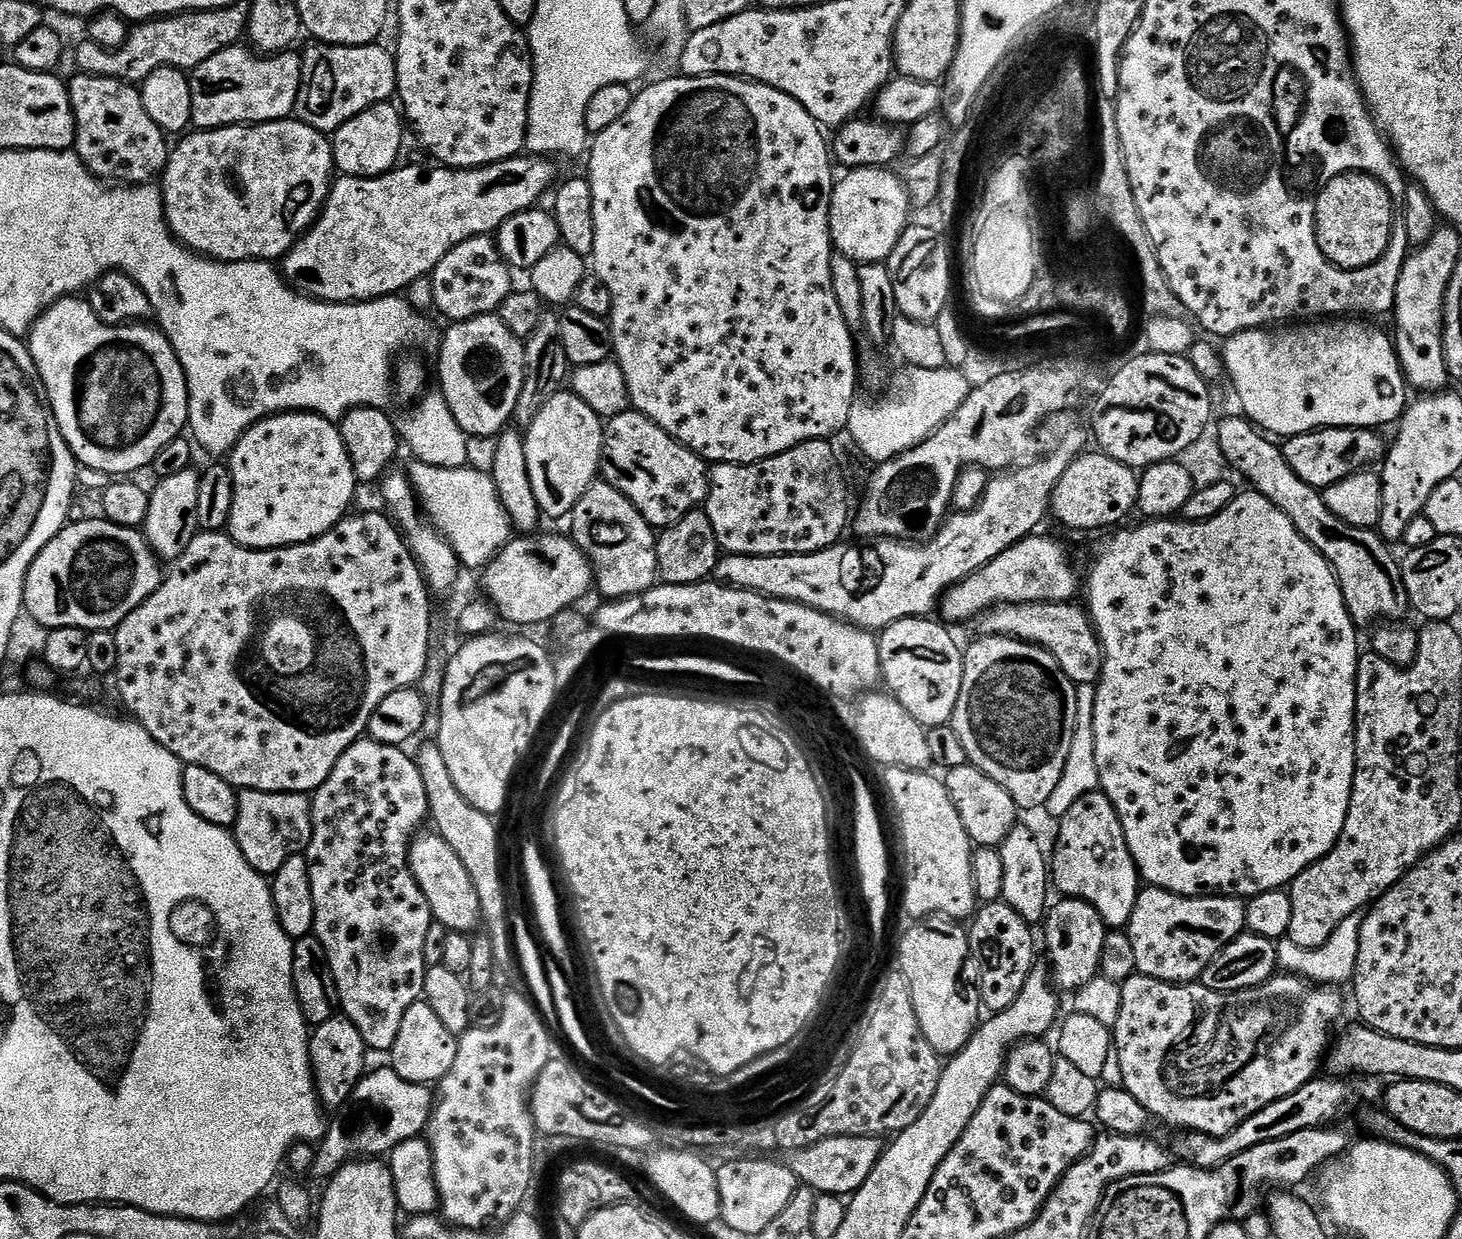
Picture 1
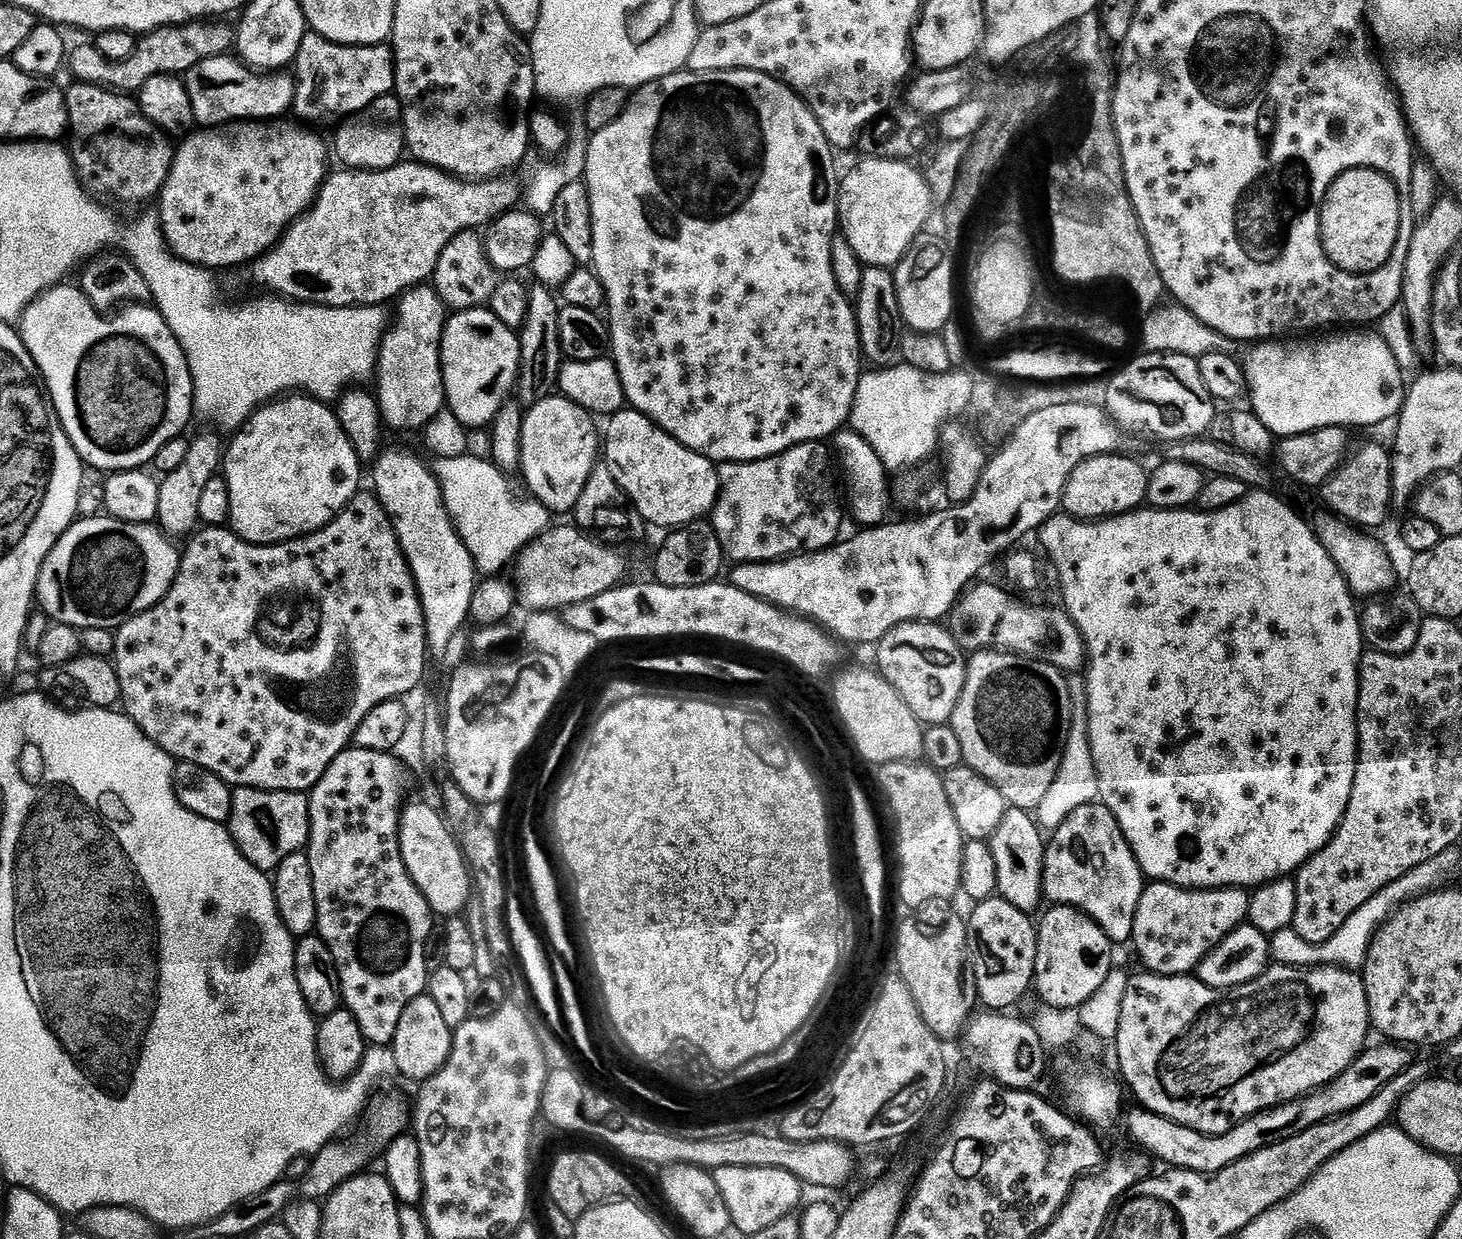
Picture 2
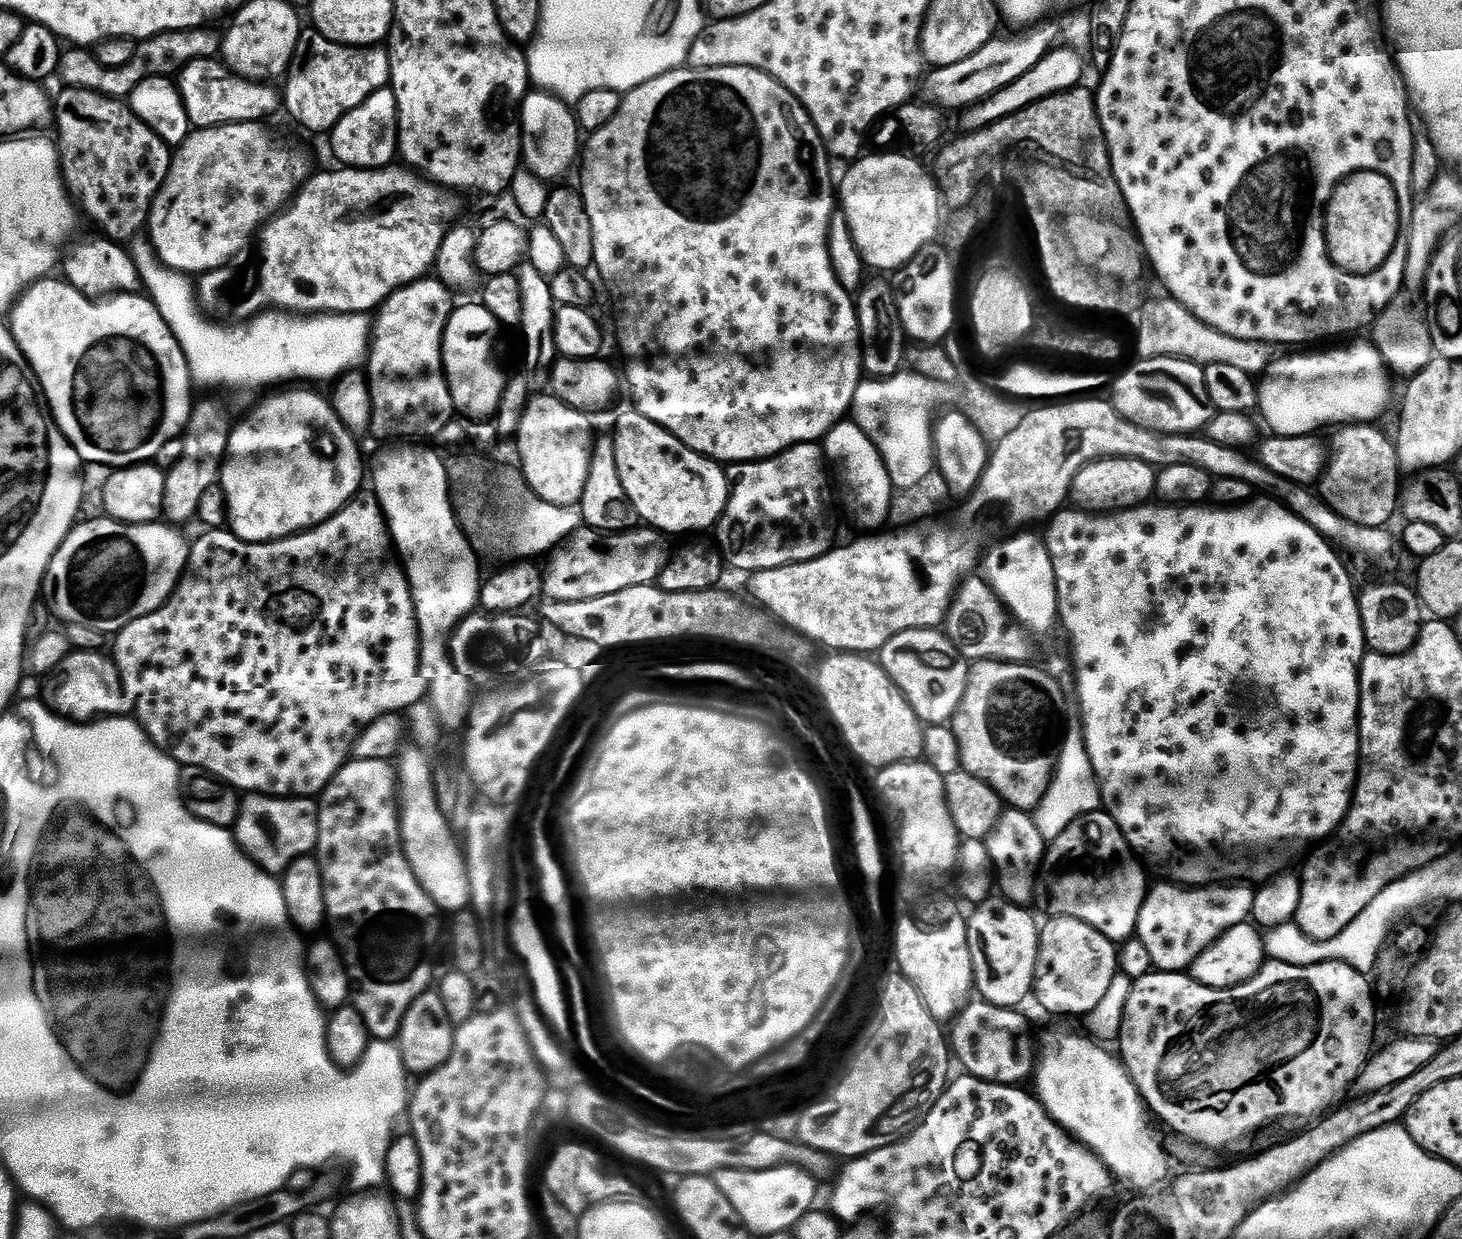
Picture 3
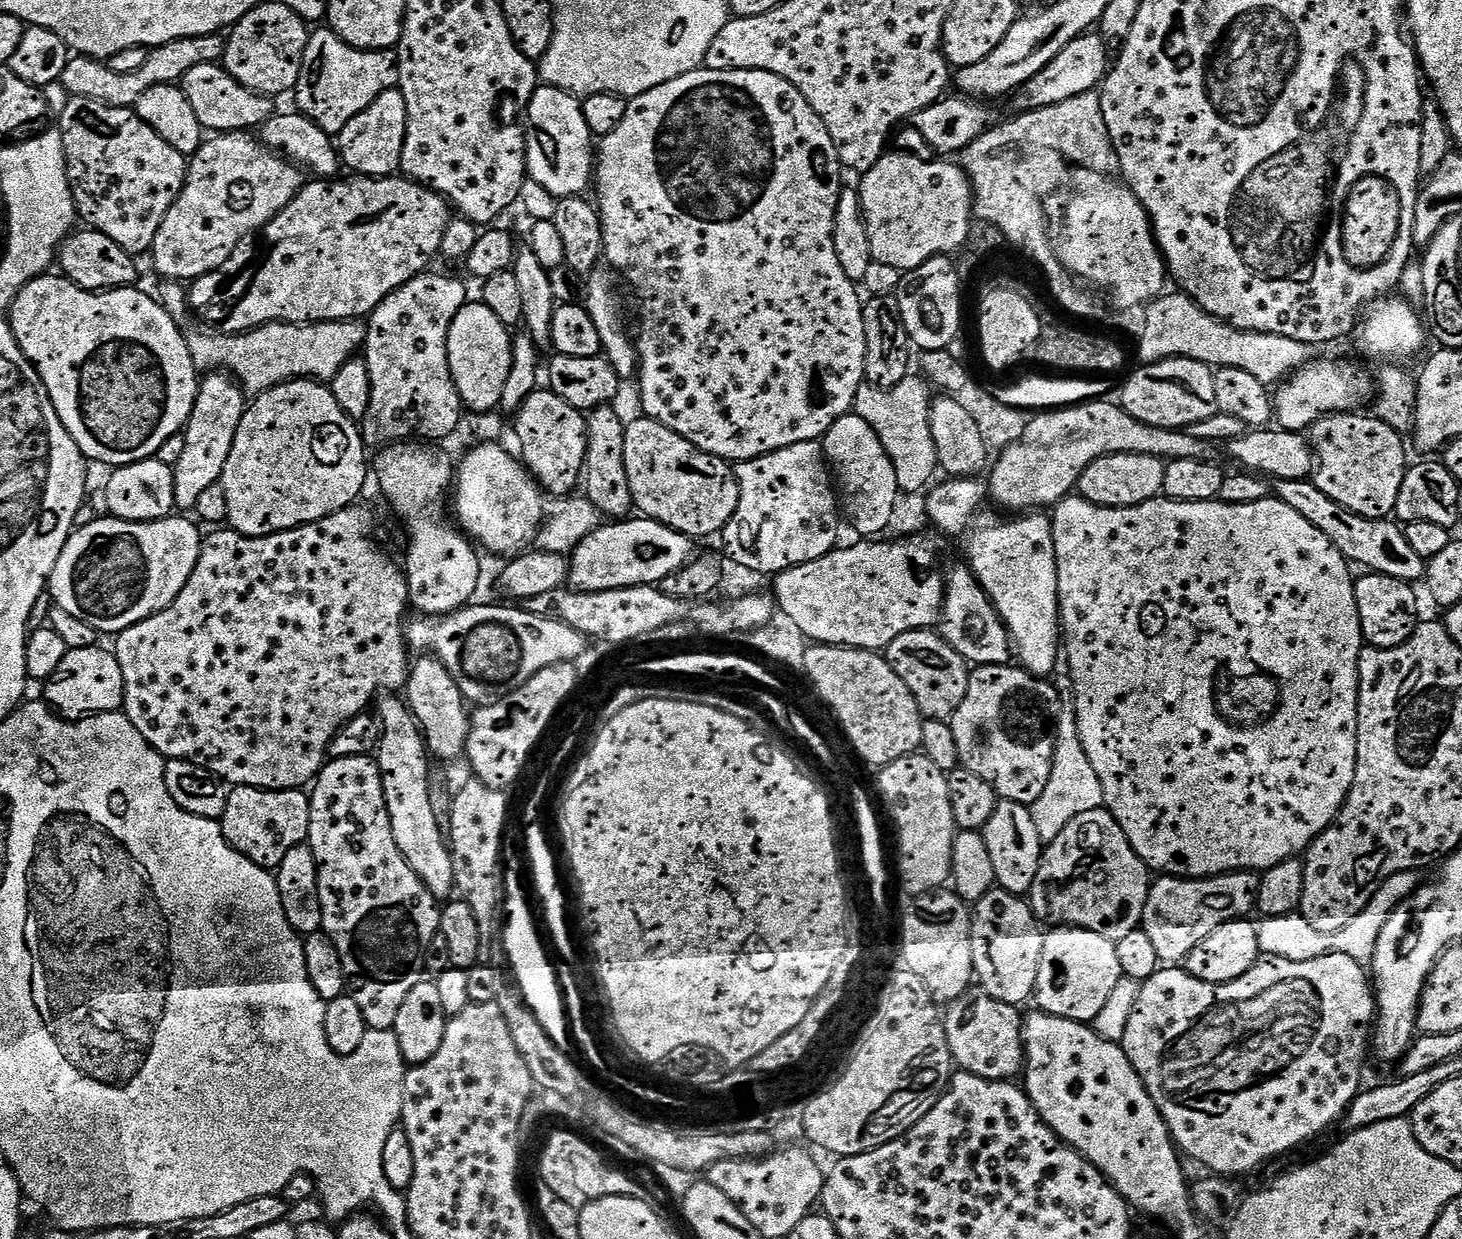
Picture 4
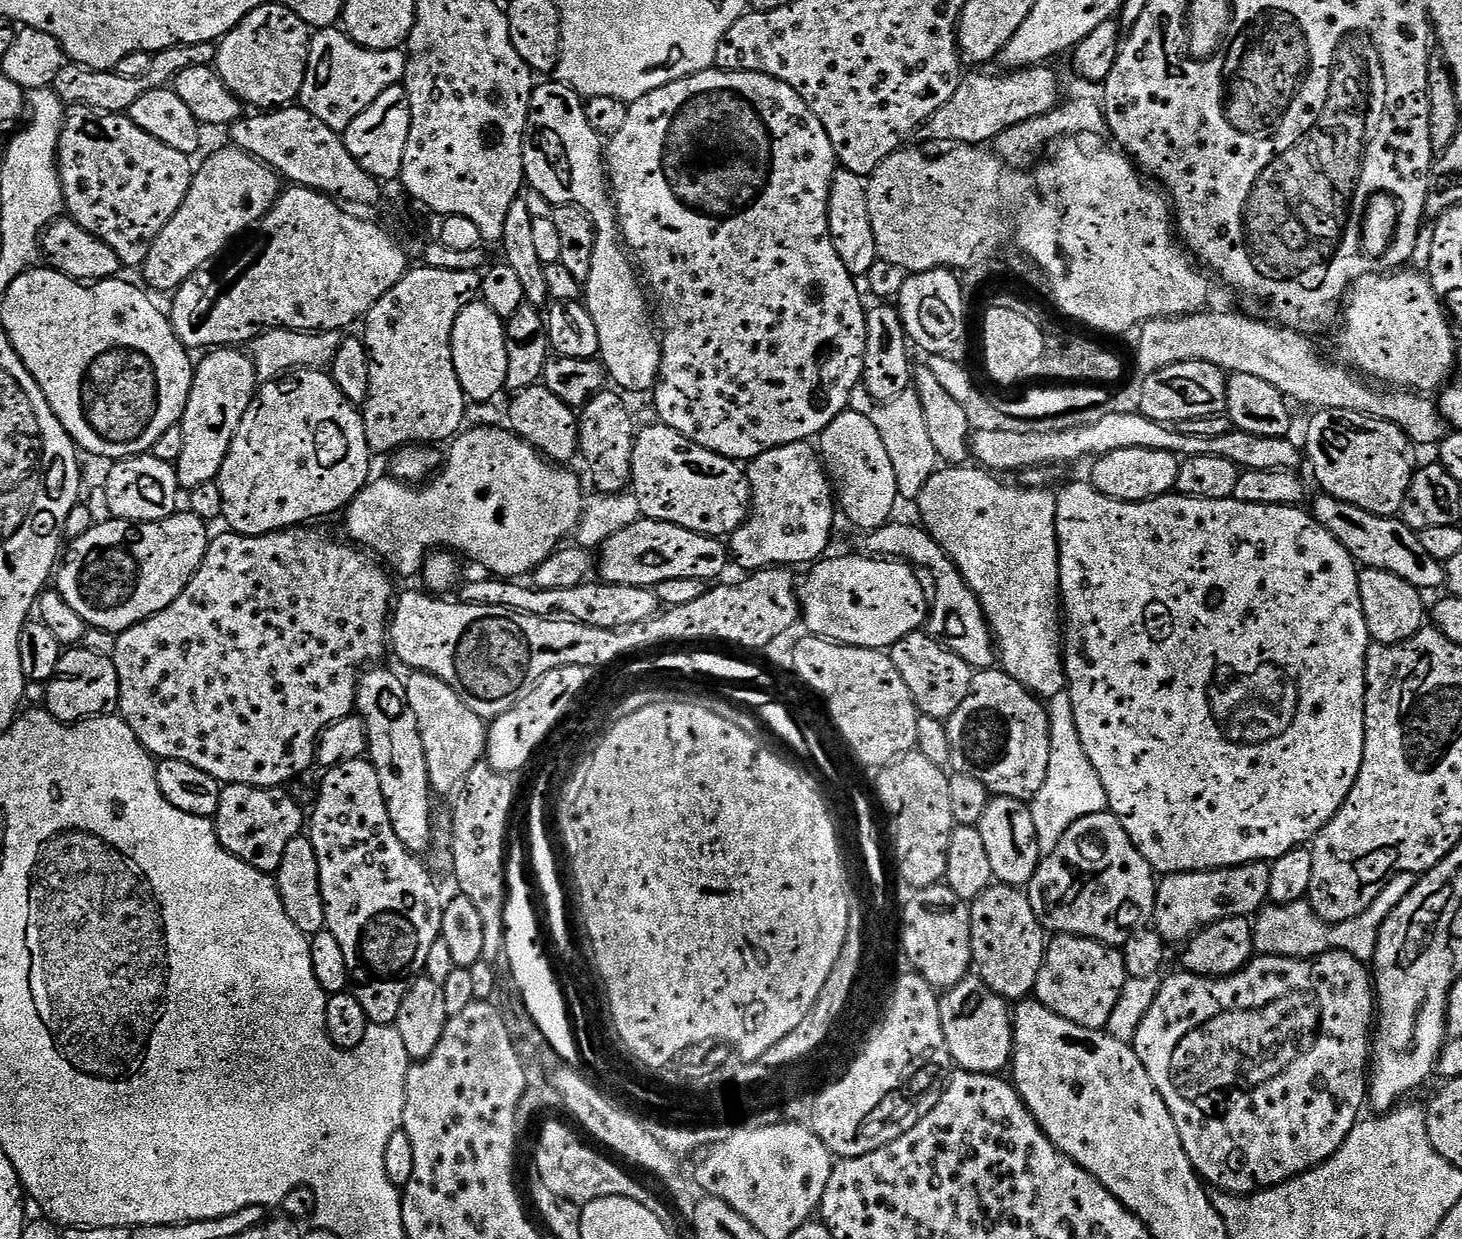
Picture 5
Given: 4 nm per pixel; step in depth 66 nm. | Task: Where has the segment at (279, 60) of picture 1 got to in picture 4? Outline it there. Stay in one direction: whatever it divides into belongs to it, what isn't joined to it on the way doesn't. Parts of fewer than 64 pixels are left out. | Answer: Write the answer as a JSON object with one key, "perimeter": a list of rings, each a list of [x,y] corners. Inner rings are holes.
{"perimeter":[[[219,63],[194,66],[194,70],[184,75],[182,87],[201,129],[213,128],[211,131],[216,134],[259,129],[274,112],[269,97],[239,84]]]}

